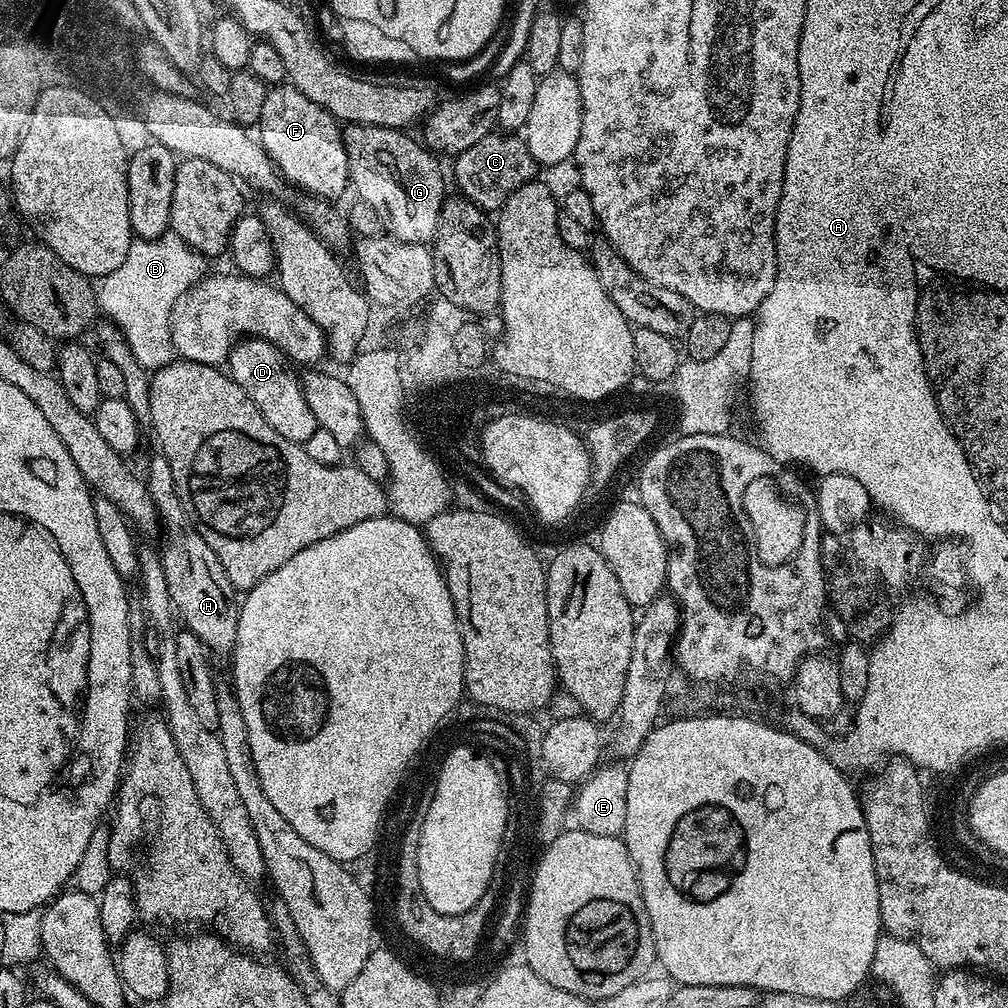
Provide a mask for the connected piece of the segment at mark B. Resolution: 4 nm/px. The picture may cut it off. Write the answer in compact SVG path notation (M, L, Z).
M170 230L165 236L159 236L153 240L133 239L130 254L126 254L122 266L118 266L118 270L114 270L99 281L99 311L103 315L105 312L108 315L105 317L120 329L120 333L126 338L130 350L134 352L134 358L142 367L155 370L172 363L174 359L172 346L173 311L183 296L204 279L209 271L208 264L209 261L201 252L196 252L190 246L186 246L186 242L182 242L182 238L178 238Z

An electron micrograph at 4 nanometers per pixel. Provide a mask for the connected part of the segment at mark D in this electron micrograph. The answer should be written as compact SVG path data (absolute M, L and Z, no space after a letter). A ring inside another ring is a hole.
M255 338L241 340L228 355L226 371L234 382L238 382L238 386L242 386L242 390L246 390L250 402L262 410L262 418L266 418L266 422L270 422L270 426L274 426L282 438L304 445L310 434L314 434L318 425L310 406L306 406L301 377L292 373L294 368L288 357L273 344Z

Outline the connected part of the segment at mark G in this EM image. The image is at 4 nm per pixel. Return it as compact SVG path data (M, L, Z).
M349 124L343 133L351 187L361 201L374 208L383 231L407 244L432 241L446 199L439 159L419 139L411 140L409 133L399 128Z

